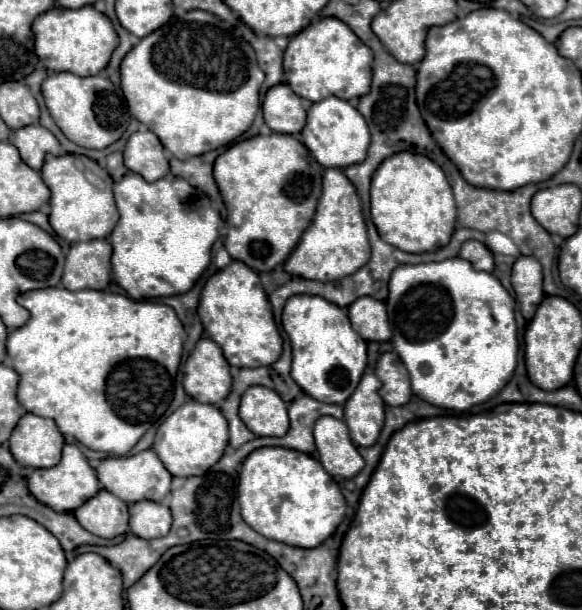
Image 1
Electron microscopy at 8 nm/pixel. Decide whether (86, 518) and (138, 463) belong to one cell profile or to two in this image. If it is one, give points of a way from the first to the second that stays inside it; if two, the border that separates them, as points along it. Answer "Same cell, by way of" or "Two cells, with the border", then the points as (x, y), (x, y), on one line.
Two cells, with the border (105, 490), (108, 490), (109, 492), (111, 492), (111, 494), (115, 494), (115, 496), (123, 500), (123, 502), (128, 503)

